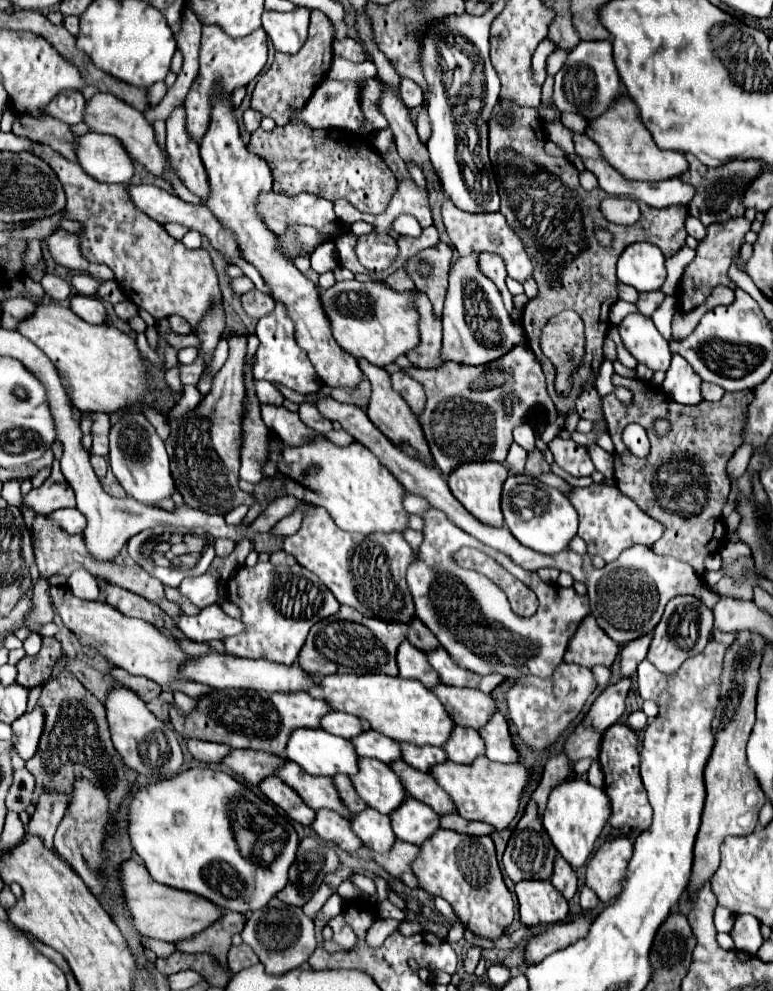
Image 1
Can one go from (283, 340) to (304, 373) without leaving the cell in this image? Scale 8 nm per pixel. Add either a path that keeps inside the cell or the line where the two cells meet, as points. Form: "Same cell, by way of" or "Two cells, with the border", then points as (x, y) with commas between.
Same cell, by way of (276, 351)

